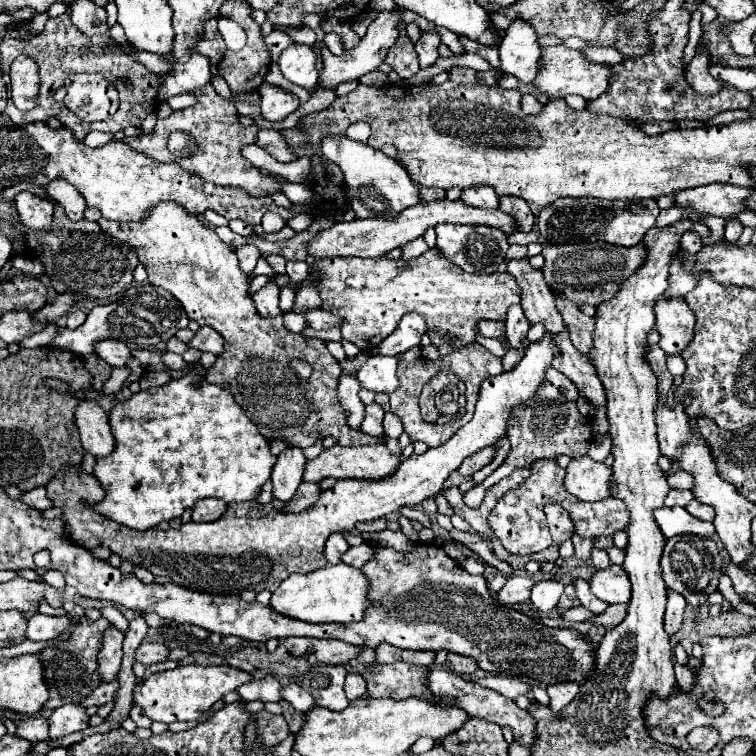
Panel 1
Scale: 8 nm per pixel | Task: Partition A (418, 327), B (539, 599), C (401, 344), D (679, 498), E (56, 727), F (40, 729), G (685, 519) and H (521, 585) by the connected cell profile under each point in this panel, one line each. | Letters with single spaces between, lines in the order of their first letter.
A C
B
D
E
F
G
H

